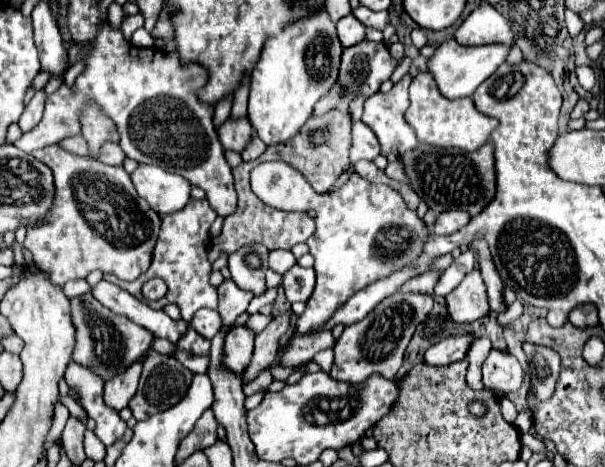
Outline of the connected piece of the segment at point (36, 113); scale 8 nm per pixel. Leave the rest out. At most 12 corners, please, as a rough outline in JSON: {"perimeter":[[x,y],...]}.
{"perimeter":[[36,91],[26,105],[18,125],[22,131],[34,129],[42,119],[46,93]]}

